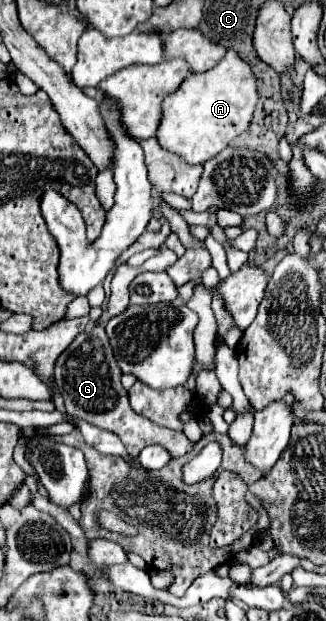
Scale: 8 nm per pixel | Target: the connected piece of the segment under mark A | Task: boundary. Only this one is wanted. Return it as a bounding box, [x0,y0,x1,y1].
[156,49,258,163]

